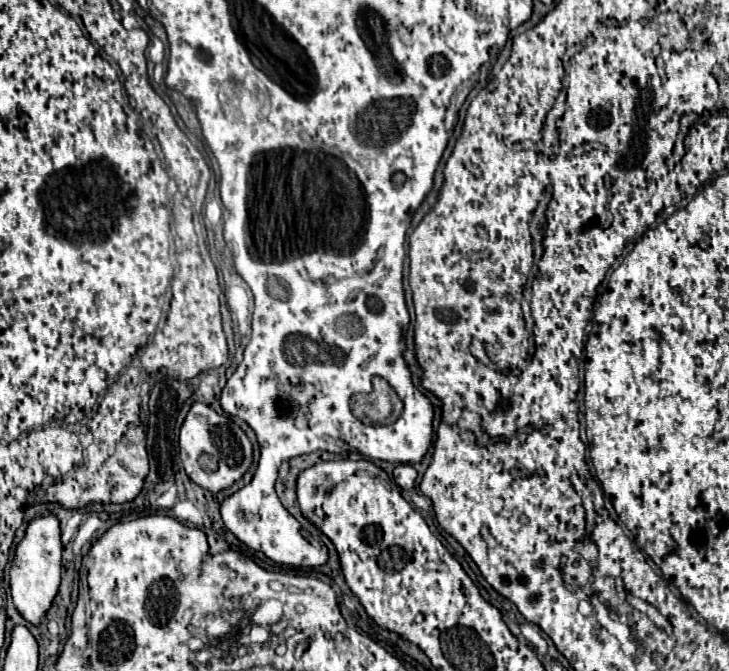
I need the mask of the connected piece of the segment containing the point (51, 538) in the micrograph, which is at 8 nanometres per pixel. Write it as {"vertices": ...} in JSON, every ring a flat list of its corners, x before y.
{"vertices":[[54,512,36,516,28,522,24,538,18,542,14,560,10,564,10,594,16,608,22,616,38,624,44,614,48,612,52,598,60,586,60,554,62,554,62,540,60,540,60,520]]}

